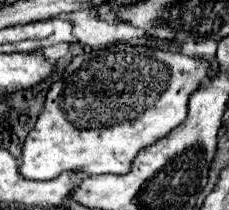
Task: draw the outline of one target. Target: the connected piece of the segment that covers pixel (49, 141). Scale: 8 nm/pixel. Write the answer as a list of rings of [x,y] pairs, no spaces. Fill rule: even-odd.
[[[114,44],[110,48],[74,56],[60,78],[52,82],[46,94],[44,110],[36,126],[26,136],[22,146],[20,174],[28,180],[52,180],[66,170],[80,170],[86,176],[128,172],[136,152],[186,120],[188,100],[192,92],[196,92],[208,78],[208,72],[210,60],[206,58],[130,44]]]

